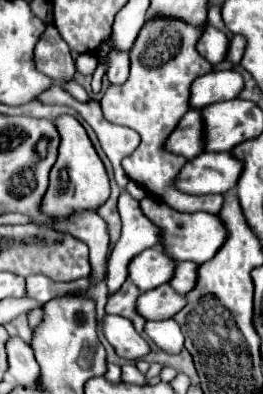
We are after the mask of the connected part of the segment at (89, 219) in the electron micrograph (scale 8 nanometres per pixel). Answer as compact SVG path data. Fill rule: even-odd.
M85 210L71 218L59 218L59 224L55 224L53 228L57 228L59 232L69 232L71 236L77 236L89 246L91 278L95 282L103 280L101 276L105 276L105 262L111 246L105 220L101 220L101 216L97 216L91 210Z

